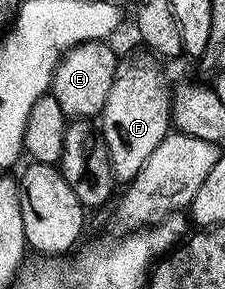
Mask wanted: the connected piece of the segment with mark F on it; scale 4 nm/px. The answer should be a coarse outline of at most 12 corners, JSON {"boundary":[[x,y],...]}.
{"boundary":[[123,54],[100,116],[114,178],[140,173],[172,131],[153,54]]}

